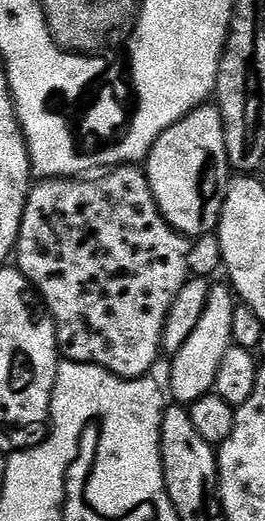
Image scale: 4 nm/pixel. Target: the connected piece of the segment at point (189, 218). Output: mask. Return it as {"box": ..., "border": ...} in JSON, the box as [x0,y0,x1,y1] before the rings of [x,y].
{"box":[143,102,231,238],"border":[[[206,102],[193,112],[175,122],[159,139],[151,145],[143,171],[149,180],[155,202],[161,211],[161,217],[176,232],[186,238],[196,238],[216,233],[217,223],[221,221],[221,211],[225,201],[225,192],[229,189],[231,169],[229,155],[225,145],[225,127],[221,109]]]}

